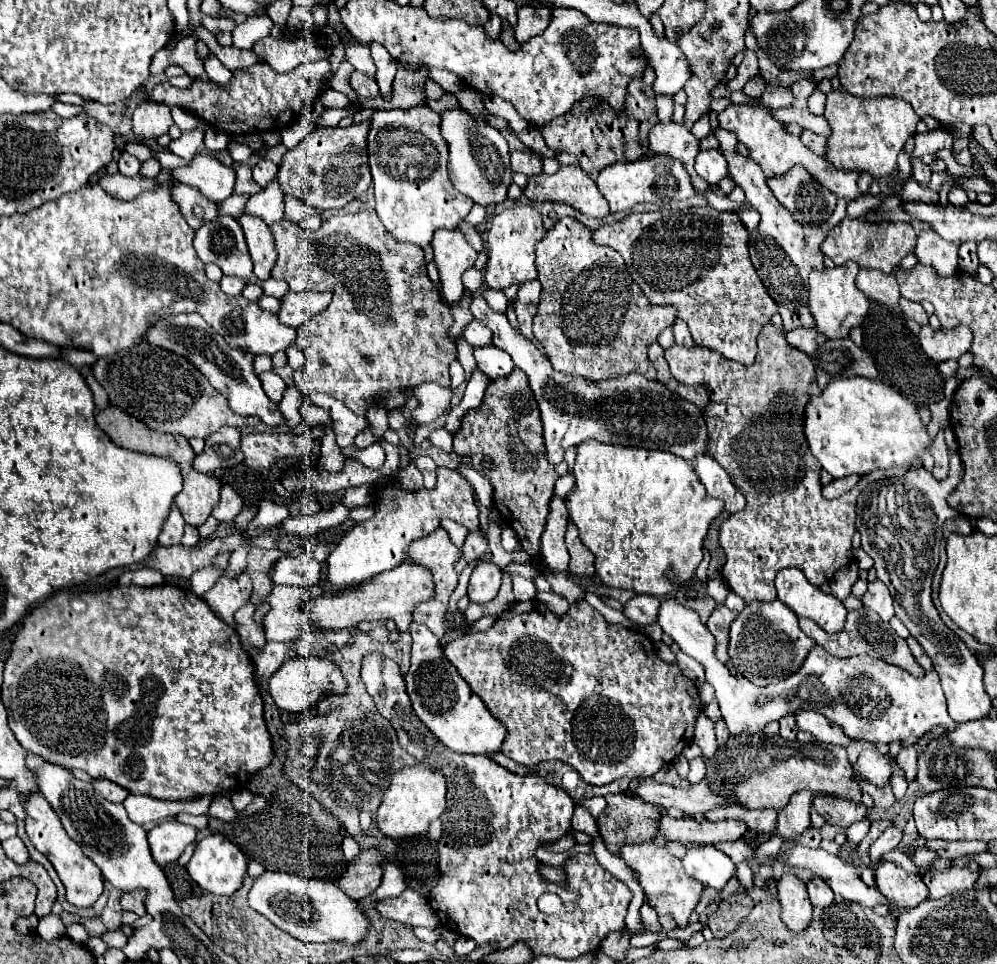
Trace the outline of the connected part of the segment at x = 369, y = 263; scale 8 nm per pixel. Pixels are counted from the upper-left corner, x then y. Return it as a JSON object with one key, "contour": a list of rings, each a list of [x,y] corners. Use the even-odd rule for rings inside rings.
{"contour":[[[375,211],[341,215],[339,227],[327,223],[317,231],[305,231],[297,223],[283,219],[271,225],[271,233],[277,247],[277,261],[271,271],[275,279],[285,279],[291,291],[333,289],[329,307],[297,329],[299,337],[295,345],[303,349],[307,357],[305,365],[295,371],[295,383],[303,397],[325,393],[345,403],[355,415],[365,417],[367,409],[375,405],[377,397],[385,391],[407,391],[427,381],[449,387],[447,369],[449,363],[457,359],[457,345],[449,335],[453,315],[427,275],[421,247],[393,239]],[[417,311],[425,311],[425,317],[419,317]]]}

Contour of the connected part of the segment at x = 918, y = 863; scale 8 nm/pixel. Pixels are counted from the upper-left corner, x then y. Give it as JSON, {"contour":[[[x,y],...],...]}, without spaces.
{"contour":[[[917,847],[917,851],[911,857],[913,865],[917,867],[917,875],[925,875],[925,871],[929,871],[929,865],[939,861],[939,855],[927,847]]]}

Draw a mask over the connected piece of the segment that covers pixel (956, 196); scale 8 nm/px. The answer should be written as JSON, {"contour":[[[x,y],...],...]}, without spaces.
{"contour":[[[953,187],[951,191],[949,191],[949,203],[951,205],[957,205],[957,207],[961,207],[961,205],[967,205],[971,199],[967,197],[967,193],[963,191],[963,189],[959,189],[959,187]]]}

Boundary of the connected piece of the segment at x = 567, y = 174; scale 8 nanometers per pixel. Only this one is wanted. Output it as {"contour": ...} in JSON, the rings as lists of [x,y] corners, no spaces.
{"contour":[[[579,165],[561,167],[555,175],[529,177],[525,195],[531,201],[561,201],[579,209],[587,217],[603,219],[609,215],[609,205],[597,183]]]}

